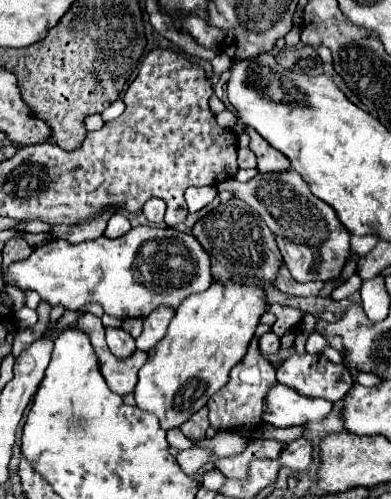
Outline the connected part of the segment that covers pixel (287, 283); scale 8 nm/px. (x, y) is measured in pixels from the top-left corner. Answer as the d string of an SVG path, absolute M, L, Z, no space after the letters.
M282 265L282 269L280 269L280 273L278 273L274 285L276 285L278 291L288 293L288 295L302 295L302 297L310 297L310 295L314 295L314 297L318 297L326 283L322 283L322 285L300 285L298 281L292 279L292 275L288 273L288 269Z

